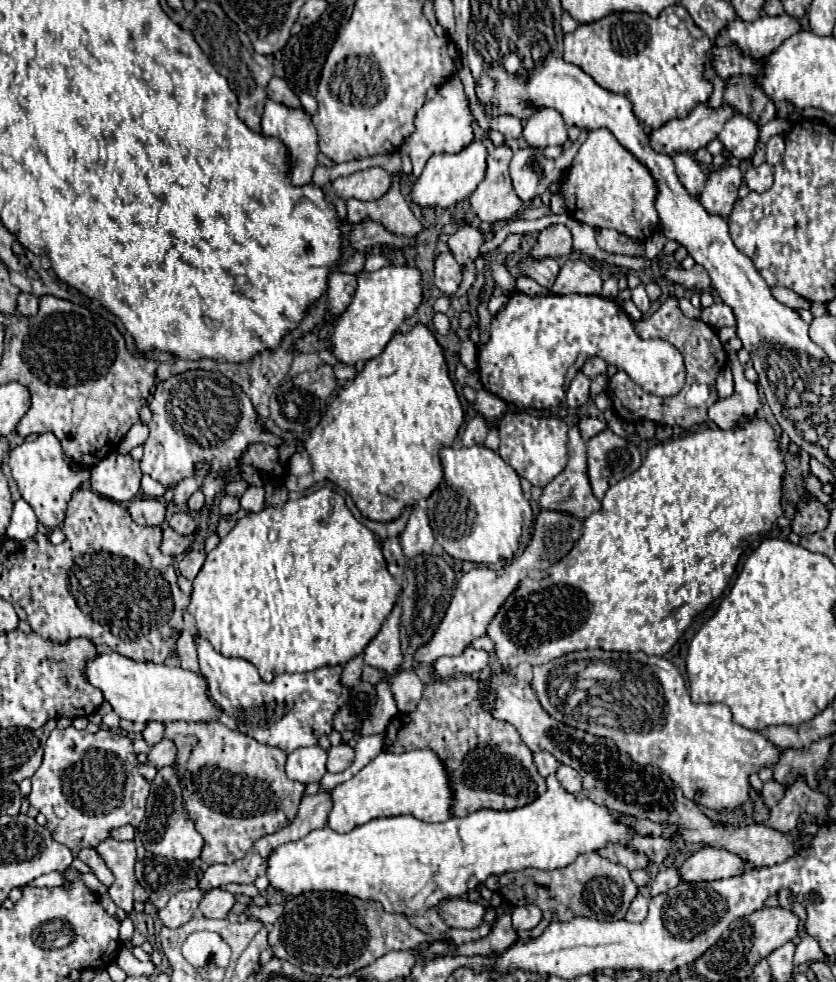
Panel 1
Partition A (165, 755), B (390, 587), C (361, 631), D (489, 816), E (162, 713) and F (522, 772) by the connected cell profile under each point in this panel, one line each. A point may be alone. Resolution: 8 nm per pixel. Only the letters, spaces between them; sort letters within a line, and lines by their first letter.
A
B C
D
E
F

